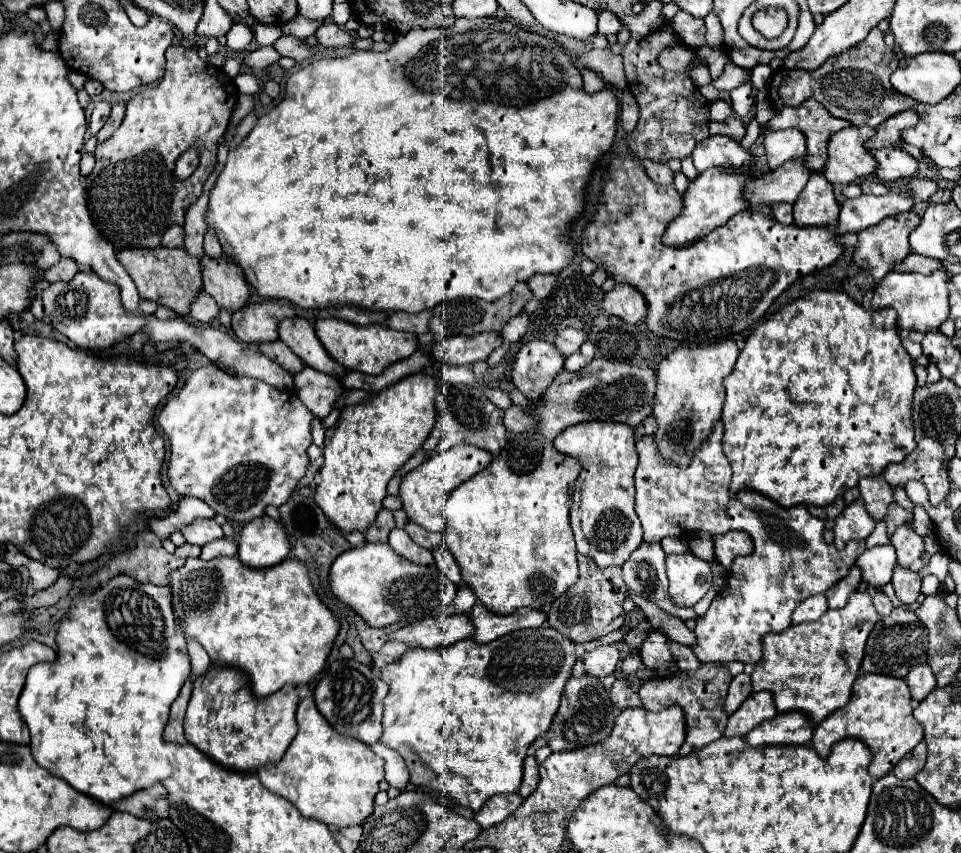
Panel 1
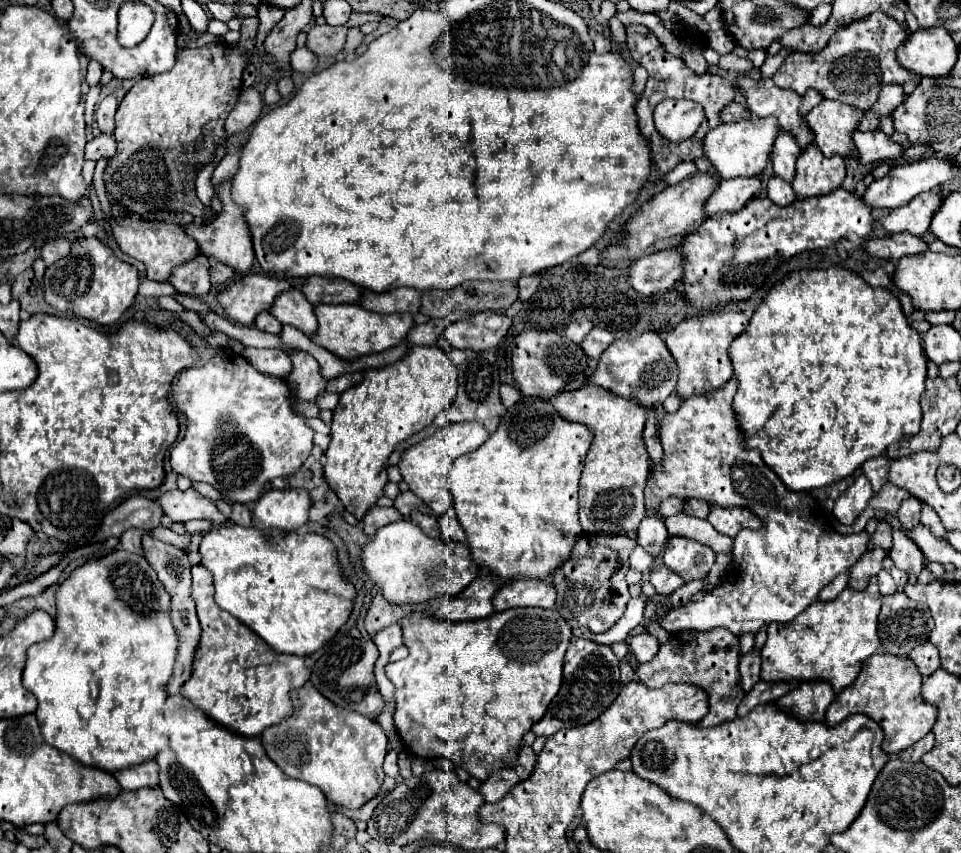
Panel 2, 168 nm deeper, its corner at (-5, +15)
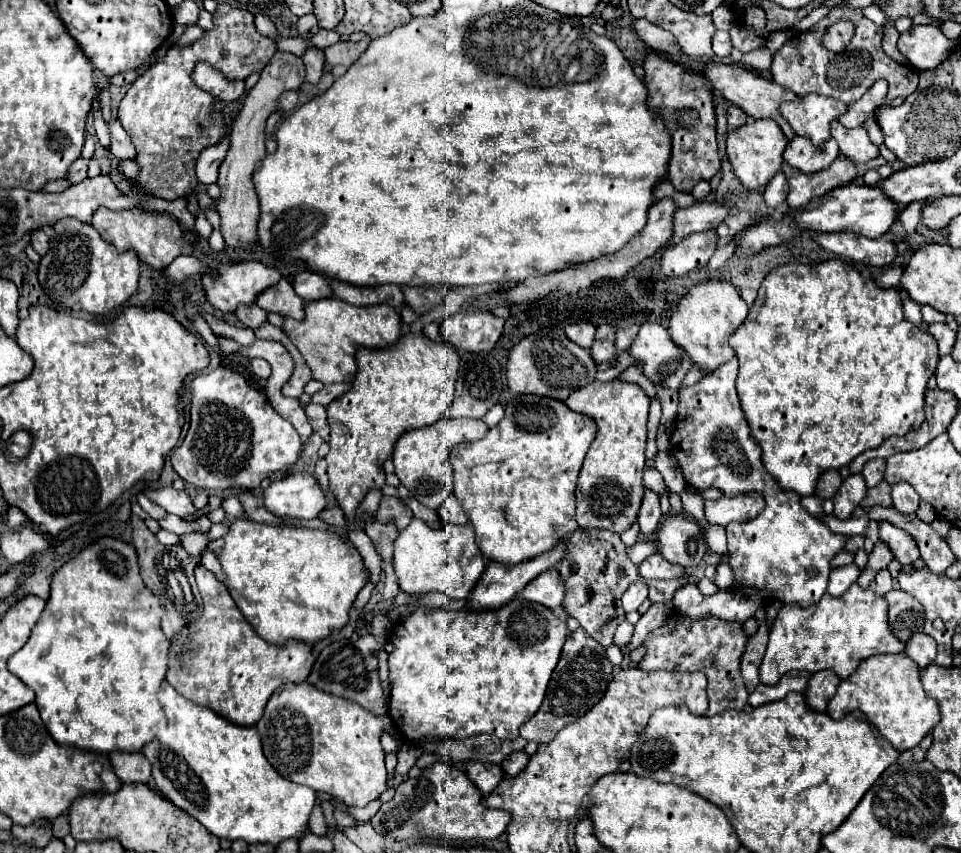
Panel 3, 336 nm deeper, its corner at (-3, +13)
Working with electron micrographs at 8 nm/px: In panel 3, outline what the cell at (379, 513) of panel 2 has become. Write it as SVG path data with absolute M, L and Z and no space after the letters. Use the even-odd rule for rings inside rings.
M373 520L373 522L365 524L365 532L371 538L371 542L375 544L375 550L381 554L381 558L385 562L391 562L391 542L395 540L395 534L397 534L395 524Z

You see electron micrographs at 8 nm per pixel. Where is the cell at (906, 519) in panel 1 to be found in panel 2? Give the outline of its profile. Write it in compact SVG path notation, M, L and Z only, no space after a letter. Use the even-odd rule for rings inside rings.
M887 482L887 484L869 500L869 506L871 506L873 510L885 510L885 512L889 512L889 514L895 514L897 508L899 508L899 504L901 504L901 502L897 502L897 490L903 490L903 488L897 488L897 486L893 486L893 484Z

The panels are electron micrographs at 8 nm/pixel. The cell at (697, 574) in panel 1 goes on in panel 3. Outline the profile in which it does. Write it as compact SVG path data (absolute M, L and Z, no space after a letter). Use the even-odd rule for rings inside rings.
M671 514L657 532L657 548L665 560L683 568L697 566L707 552L705 536L693 516Z

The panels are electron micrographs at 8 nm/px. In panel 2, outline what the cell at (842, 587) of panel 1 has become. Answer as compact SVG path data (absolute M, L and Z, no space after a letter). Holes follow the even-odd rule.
M873 548L861 556L861 560L851 568L849 588L853 590L865 590L871 576L877 576L881 570L881 562L887 554L881 548Z

